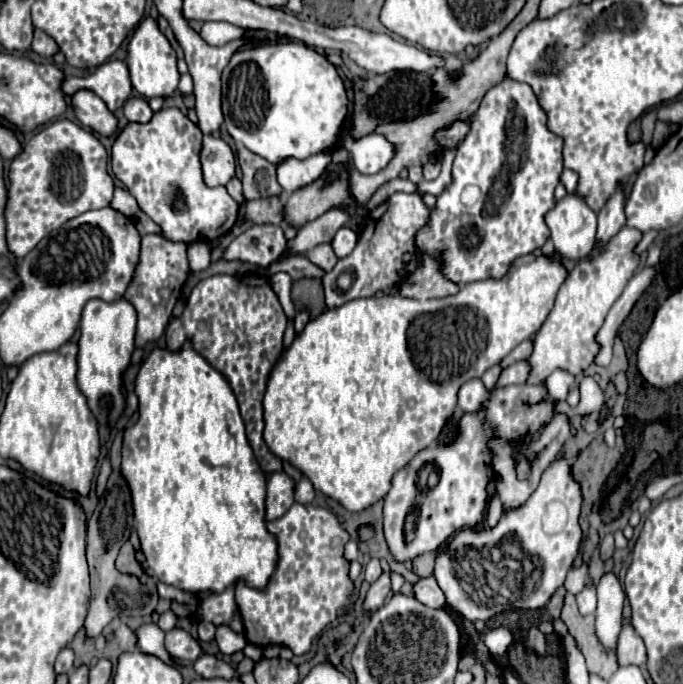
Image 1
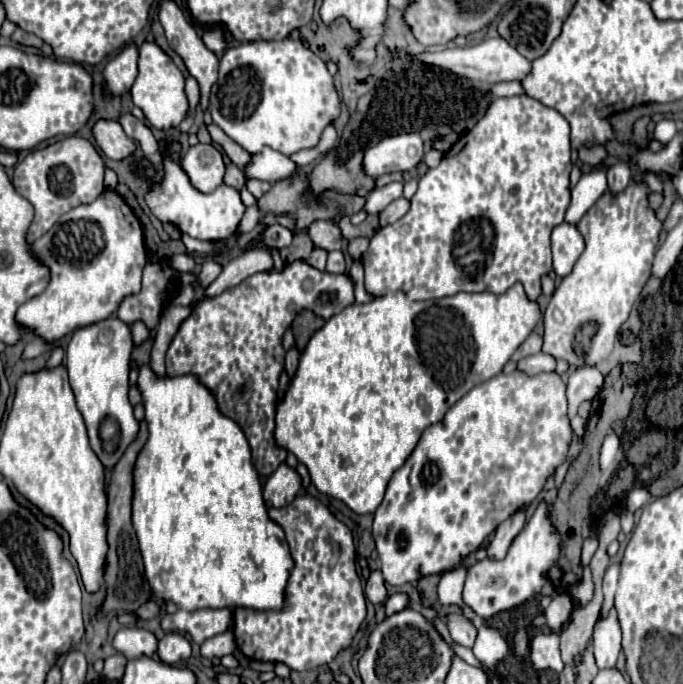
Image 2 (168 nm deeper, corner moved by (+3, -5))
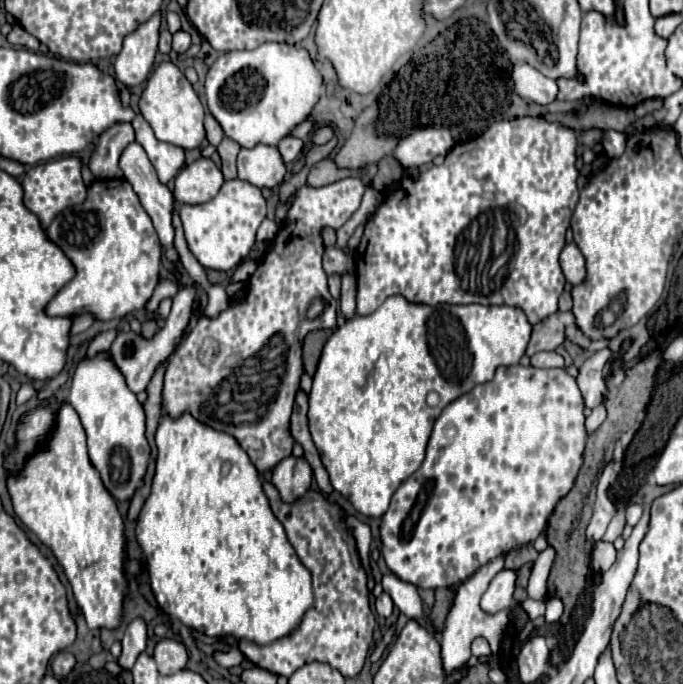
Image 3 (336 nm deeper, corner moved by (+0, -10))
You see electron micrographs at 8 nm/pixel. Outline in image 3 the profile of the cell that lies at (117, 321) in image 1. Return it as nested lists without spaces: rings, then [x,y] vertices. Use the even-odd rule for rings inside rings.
[[[98,352],[92,358],[82,358],[74,370],[68,402],[78,412],[88,438],[88,454],[94,468],[100,472],[106,490],[116,500],[128,500],[142,484],[142,476],[148,466],[150,446],[144,436],[144,408],[136,396],[128,390],[126,378],[118,374],[118,366],[110,362],[110,352]],[[114,448],[128,452],[128,464],[112,464]]]

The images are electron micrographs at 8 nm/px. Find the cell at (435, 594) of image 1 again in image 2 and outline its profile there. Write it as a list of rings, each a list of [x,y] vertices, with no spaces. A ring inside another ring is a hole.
[[[451,615],[445,619],[447,627],[449,627],[449,633],[451,637],[463,645],[463,647],[473,647],[475,643],[475,637],[477,637],[477,629],[473,627],[473,623],[469,621],[451,621]]]

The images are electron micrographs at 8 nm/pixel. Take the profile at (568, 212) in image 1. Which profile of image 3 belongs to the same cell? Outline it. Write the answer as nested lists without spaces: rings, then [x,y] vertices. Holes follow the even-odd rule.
[[[570,242],[562,248],[560,254],[560,268],[564,272],[564,278],[568,284],[580,284],[586,278],[586,268],[584,268],[584,256],[580,252],[580,248]]]

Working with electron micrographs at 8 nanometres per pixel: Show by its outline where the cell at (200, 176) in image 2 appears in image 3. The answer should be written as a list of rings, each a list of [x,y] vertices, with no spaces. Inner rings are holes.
[[[198,158],[186,164],[174,178],[174,198],[184,204],[202,204],[212,200],[224,184],[220,168],[210,158]]]

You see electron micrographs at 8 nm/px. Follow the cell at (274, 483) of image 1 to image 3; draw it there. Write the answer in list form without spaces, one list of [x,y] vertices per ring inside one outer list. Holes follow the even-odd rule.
[[[284,458],[272,472],[272,484],[280,492],[282,502],[296,502],[312,484],[312,470],[304,458]]]

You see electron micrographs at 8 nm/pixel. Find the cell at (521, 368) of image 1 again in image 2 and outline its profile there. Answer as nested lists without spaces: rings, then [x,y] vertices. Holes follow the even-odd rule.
[[[537,353],[537,355],[529,355],[529,357],[523,357],[519,361],[519,369],[525,371],[525,373],[541,373],[541,371],[555,371],[555,357],[551,357],[549,353]]]

